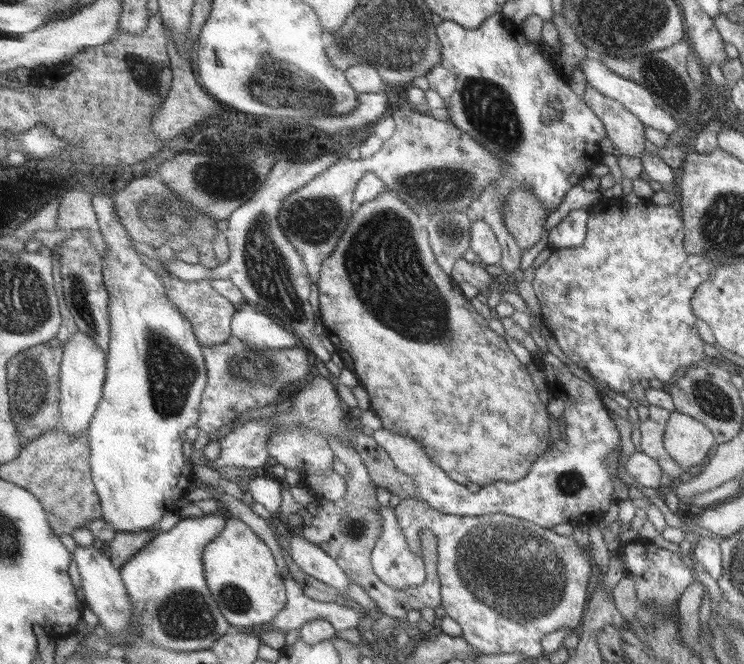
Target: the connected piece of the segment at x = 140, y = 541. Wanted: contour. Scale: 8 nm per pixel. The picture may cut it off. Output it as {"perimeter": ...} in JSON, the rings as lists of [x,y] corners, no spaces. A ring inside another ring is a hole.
{"perimeter":[[[154,527],[147,531],[116,532],[115,537],[110,541],[111,561],[116,567],[121,567],[142,550],[159,531],[158,527]]]}

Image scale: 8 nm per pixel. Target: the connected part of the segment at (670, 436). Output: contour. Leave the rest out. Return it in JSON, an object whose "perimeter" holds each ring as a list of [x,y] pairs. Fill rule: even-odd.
{"perimeter":[[[678,411],[670,413],[665,424],[663,443],[669,455],[685,472],[691,466],[704,462],[716,441],[711,427],[699,419]]]}

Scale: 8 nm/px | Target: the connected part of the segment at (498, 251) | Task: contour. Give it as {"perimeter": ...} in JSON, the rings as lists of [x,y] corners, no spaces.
{"perimeter":[[[484,220],[471,222],[470,248],[486,265],[498,265],[502,261],[503,250],[492,227]]]}

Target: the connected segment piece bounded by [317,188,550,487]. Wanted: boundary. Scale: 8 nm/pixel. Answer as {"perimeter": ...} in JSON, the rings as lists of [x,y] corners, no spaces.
{"perimeter":[[[384,188],[384,194],[376,201],[366,202],[355,208],[350,223],[345,228],[343,236],[336,243],[335,253],[324,262],[320,272],[319,309],[320,318],[326,327],[325,336],[334,345],[334,350],[342,358],[345,368],[351,370],[358,378],[357,382],[366,388],[370,397],[370,410],[376,413],[383,424],[384,430],[390,430],[394,434],[410,436],[423,445],[426,453],[456,482],[466,484],[479,484],[481,487],[495,484],[495,482],[516,482],[527,476],[531,466],[548,449],[550,442],[550,416],[546,412],[546,404],[538,400],[536,386],[526,370],[526,366],[510,352],[504,338],[500,338],[496,332],[488,328],[486,318],[482,318],[474,306],[468,302],[468,298],[462,296],[458,286],[449,274],[438,266],[430,246],[428,246],[428,233],[424,226],[420,226],[420,220],[416,211],[404,203],[400,196]]]}

